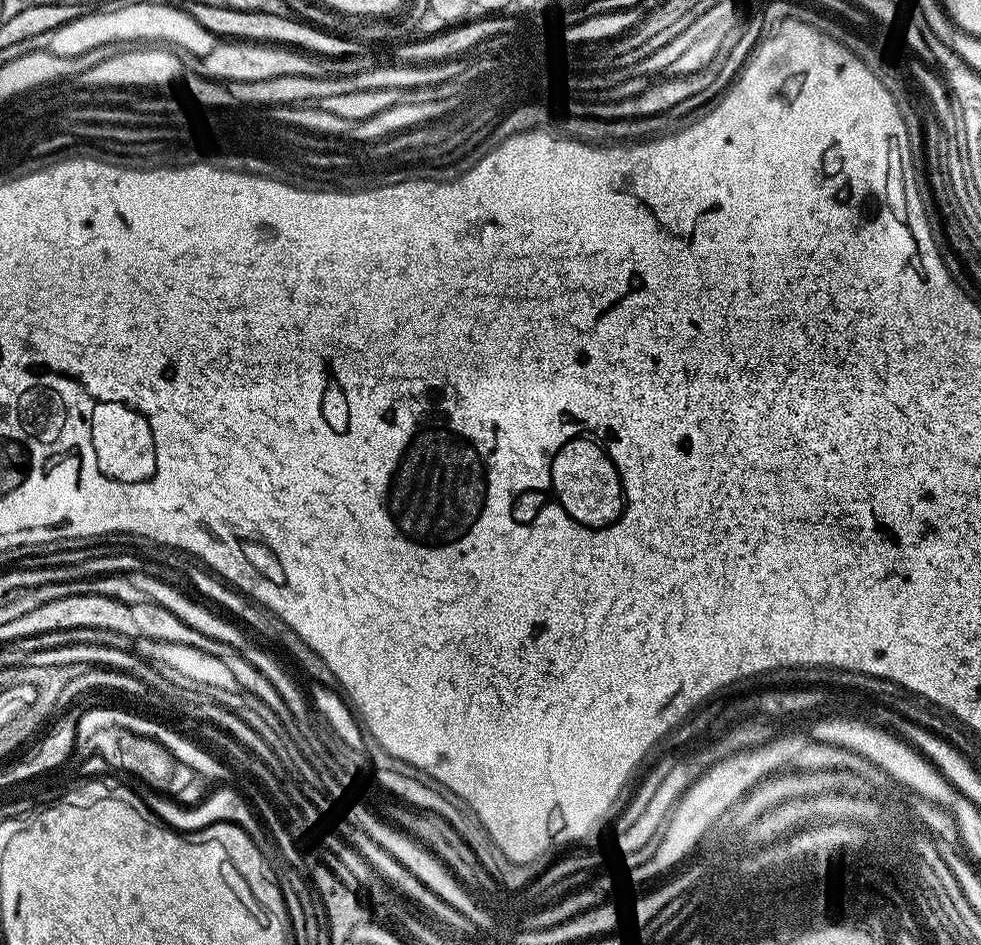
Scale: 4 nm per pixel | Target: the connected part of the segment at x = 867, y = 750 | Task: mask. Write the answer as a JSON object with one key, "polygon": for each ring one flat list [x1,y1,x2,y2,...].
{"polygon":[[844,714,838,716,837,720,834,718,826,719,824,746,849,748,850,751,854,752,853,754,867,759,873,769,879,770,892,781,896,781,901,788,909,793,932,796,932,792,936,792,936,796,940,796,940,773,922,753,917,752,905,740,892,735,889,731,857,718,849,718]]}

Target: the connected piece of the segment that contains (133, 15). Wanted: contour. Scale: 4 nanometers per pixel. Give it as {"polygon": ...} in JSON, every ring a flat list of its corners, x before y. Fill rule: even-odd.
{"polygon":[[171,3,124,4,121,8,110,9,109,12,88,12,85,16,83,13,77,15,76,19,66,22,66,26,58,26,54,30,46,30,42,34,23,37,22,44,24,45,22,45,22,48,23,51,26,52,45,52,46,54,79,56,84,58,87,57,87,52,92,52,95,48,104,48,107,44,116,44,119,40,136,40,132,42,159,42,161,45,171,46,173,49,181,48,181,50,176,50,179,50,181,53,189,52,190,55,200,56,200,58,208,57,210,50,214,50,214,46,218,42,218,38,213,32,206,30,202,26,198,26,198,22,194,22,194,18,190,18,190,14,182,14,182,10,178,10]]}

